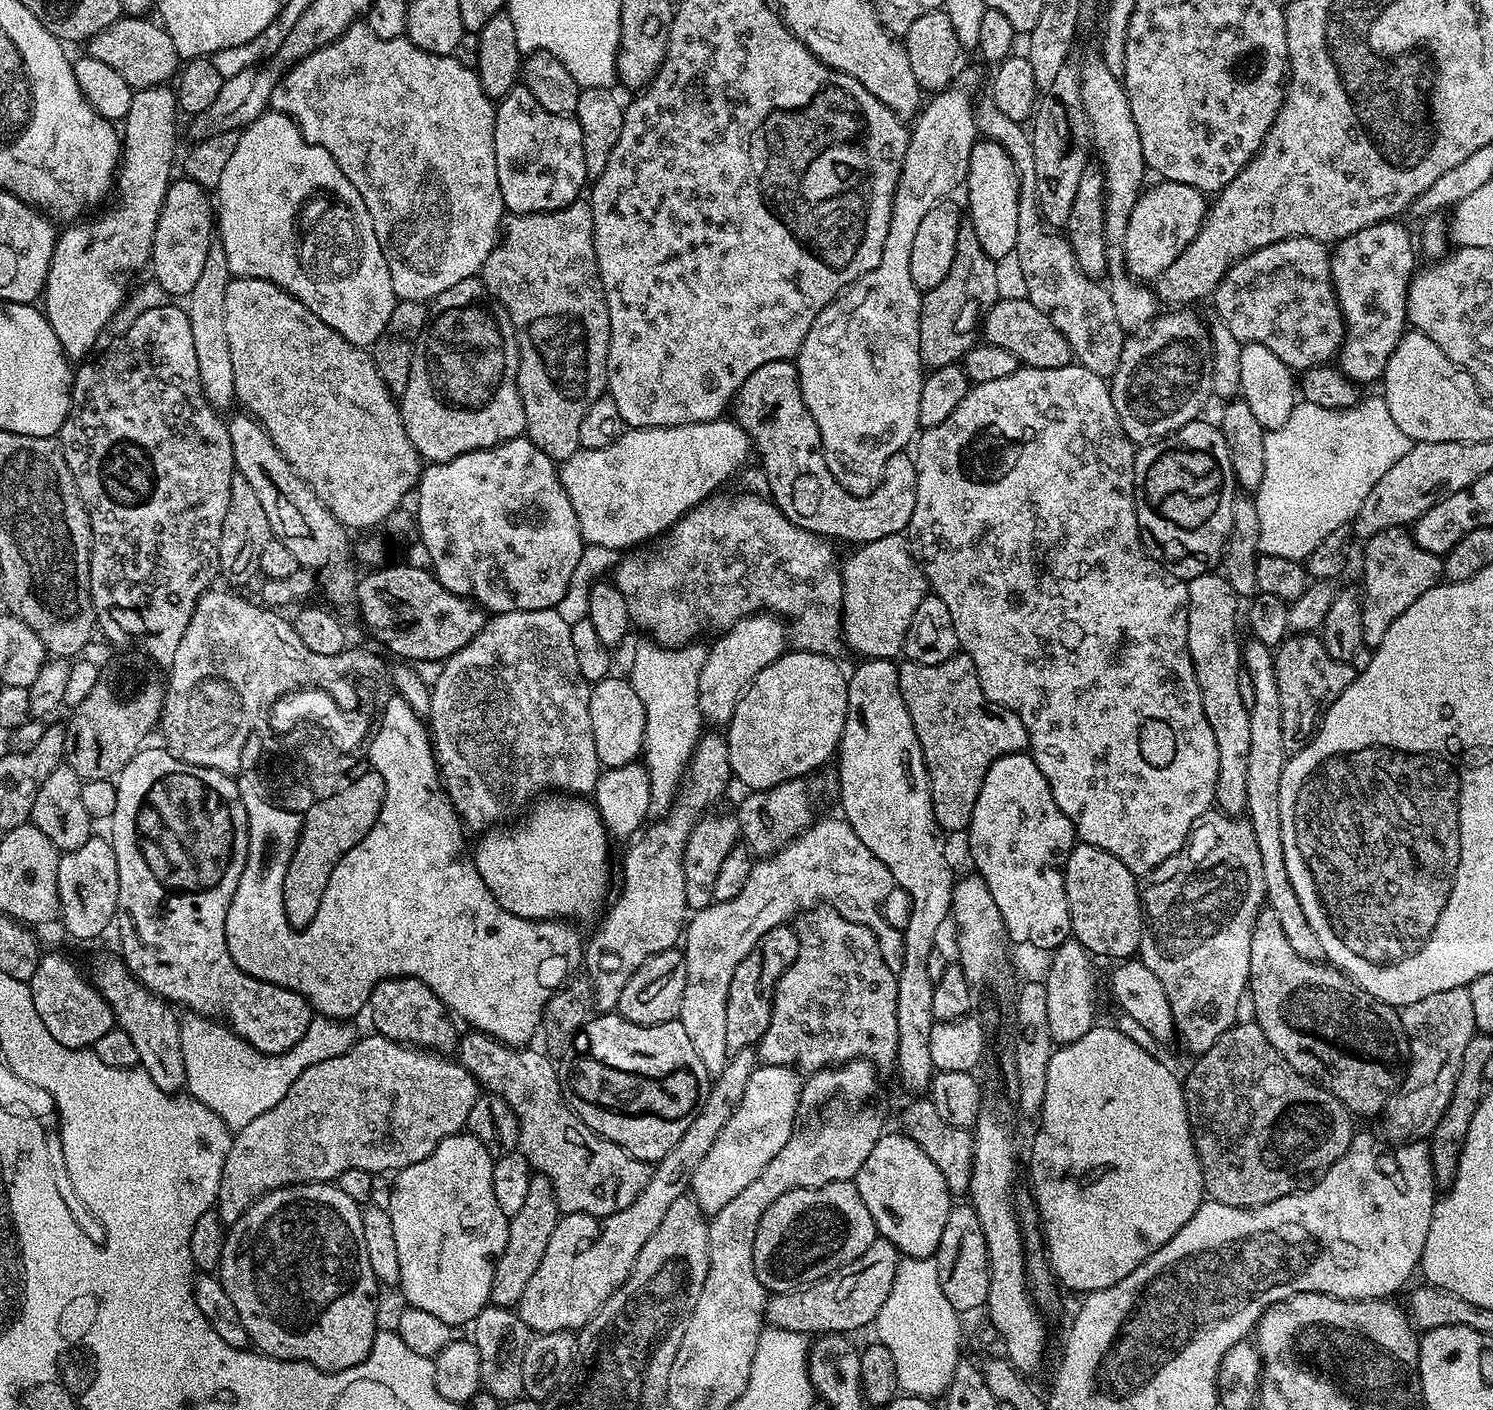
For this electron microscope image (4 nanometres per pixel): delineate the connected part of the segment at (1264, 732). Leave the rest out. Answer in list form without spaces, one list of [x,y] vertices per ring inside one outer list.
[[[1249,639],[1242,648],[1242,668],[1254,682],[1254,706],[1248,708],[1250,714],[1250,754],[1246,758],[1246,819],[1254,830],[1254,842],[1258,842],[1258,854],[1262,854],[1262,878],[1264,879],[1264,899],[1266,907],[1274,910],[1278,926],[1286,933],[1290,947],[1302,958],[1324,960],[1322,942],[1318,942],[1306,914],[1302,914],[1302,904],[1294,886],[1290,886],[1290,874],[1286,874],[1286,854],[1282,850],[1282,814],[1278,806],[1278,790],[1282,786],[1282,770],[1286,753],[1282,746],[1282,698],[1278,690],[1276,657],[1273,649],[1262,642]]]

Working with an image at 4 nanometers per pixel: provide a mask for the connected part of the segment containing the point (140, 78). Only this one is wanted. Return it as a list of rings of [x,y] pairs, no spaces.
[[[124,16],[106,26],[106,30],[87,41],[86,52],[87,55],[106,62],[106,66],[118,70],[118,74],[122,74],[122,78],[126,78],[126,82],[134,90],[168,84],[177,75],[182,64],[182,57],[174,50],[174,42],[168,31],[155,19],[138,16]]]

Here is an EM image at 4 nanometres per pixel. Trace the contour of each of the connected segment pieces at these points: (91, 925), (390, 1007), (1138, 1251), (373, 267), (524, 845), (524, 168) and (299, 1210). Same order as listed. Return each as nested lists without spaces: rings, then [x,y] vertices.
[[[100,834],[93,835],[91,840],[85,842],[82,846],[78,846],[78,850],[70,850],[61,855],[58,862],[58,898],[60,899],[60,914],[58,917],[59,923],[64,923],[64,928],[76,940],[92,940],[95,936],[100,936],[109,927],[113,927],[116,918],[116,907],[118,906],[118,858],[114,858],[114,850],[111,843],[107,839],[104,840]]]
[[[395,976],[389,980],[378,982],[368,999],[367,1011],[372,1012],[372,1024],[379,1035],[390,1038],[394,1042],[413,1048],[423,1048],[437,1054],[452,1054],[458,1048],[458,1031],[456,1032],[457,1021],[450,1015],[447,1006],[439,1000],[418,978],[413,976]]]
[[[1093,1026],[1078,1041],[1059,1045],[1050,1058],[1050,1070],[1046,1070],[1046,1094],[1038,1113],[1040,1129],[1032,1140],[1032,1153],[1028,1156],[1028,1180],[1032,1183],[1030,1199],[1036,1205],[1036,1214],[1042,1225],[1044,1251],[1048,1264],[1057,1281],[1063,1287],[1065,1284],[1072,1292],[1087,1294],[1106,1290],[1114,1286],[1114,1282],[1122,1282],[1122,1278],[1126,1278],[1126,1274],[1142,1266],[1142,1262],[1146,1262],[1150,1254],[1166,1246],[1166,1242],[1170,1242],[1170,1238],[1174,1238],[1174,1234],[1178,1234],[1178,1230],[1182,1230],[1182,1226],[1186,1226],[1186,1222],[1194,1218],[1194,1210],[1198,1210],[1198,1206],[1206,1199],[1204,1179],[1196,1147],[1192,1141],[1188,1107],[1184,1101],[1181,1081],[1178,1076],[1176,1080],[1175,1074],[1162,1061],[1155,1060],[1156,1058],[1153,1053],[1138,1046],[1137,1042],[1131,1041],[1116,1026],[1110,1028]]]
[[[271,110],[263,112],[240,132],[234,155],[226,162],[226,170],[222,170],[222,178],[214,190],[218,205],[218,242],[228,252],[233,270],[250,270],[251,275],[260,280],[277,284],[351,344],[371,346],[378,334],[386,330],[386,322],[390,322],[397,301],[378,234],[374,234],[374,228],[368,228],[368,223],[374,226],[374,222],[362,218],[366,252],[362,250],[362,256],[348,260],[348,276],[338,272],[326,280],[326,284],[312,282],[298,272],[294,260],[296,248],[292,248],[292,214],[298,206],[298,198],[304,202],[302,194],[320,180],[345,179],[346,174],[342,174],[335,158],[322,146],[311,144],[290,117]]]
[[[552,794],[547,798],[540,798],[535,801],[534,807],[523,817],[524,824],[520,824],[517,828],[508,828],[512,826],[496,826],[491,830],[485,831],[479,837],[480,840],[474,844],[474,859],[478,874],[482,874],[482,882],[486,882],[486,886],[490,890],[490,894],[494,894],[497,904],[504,907],[505,912],[509,912],[512,917],[518,920],[564,920],[567,918],[572,922],[580,922],[576,920],[588,920],[592,915],[603,913],[606,908],[608,896],[608,883],[613,883],[614,876],[608,873],[608,843],[610,837],[608,835],[608,827],[602,822],[600,812],[597,810],[595,803],[586,801],[584,798],[568,798],[564,800],[559,795]]]
[[[517,86],[496,104],[494,142],[498,186],[509,213],[557,212],[585,191],[588,175],[582,158],[582,130],[572,116],[550,114],[530,90]]]
[[[332,1182],[315,1184],[290,1184],[286,1188],[275,1188],[267,1192],[260,1200],[256,1200],[227,1229],[220,1255],[218,1277],[226,1293],[238,1310],[238,1318],[242,1318],[242,1326],[246,1326],[246,1334],[251,1347],[255,1351],[272,1356],[275,1360],[304,1360],[324,1372],[341,1372],[350,1366],[358,1366],[370,1354],[374,1346],[374,1338],[378,1331],[376,1325],[376,1288],[378,1281],[371,1270],[369,1255],[366,1252],[365,1234],[362,1234],[362,1208],[350,1198],[350,1194],[342,1194],[342,1190]]]

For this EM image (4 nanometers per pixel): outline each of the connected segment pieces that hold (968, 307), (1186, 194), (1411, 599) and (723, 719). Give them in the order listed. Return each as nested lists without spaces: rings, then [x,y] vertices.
[[[961,219],[958,242],[954,242],[954,262],[950,262],[946,278],[923,293],[920,302],[920,360],[925,369],[963,361],[964,355],[977,343],[982,317],[994,307],[1001,295],[1000,276],[996,268],[997,261],[988,257],[978,243],[978,234],[971,220]]]
[[[1161,179],[1153,188],[1145,187],[1136,199],[1124,235],[1124,267],[1140,282],[1154,282],[1194,242],[1204,224],[1206,196],[1194,186]]]
[[[1391,528],[1374,534],[1364,547],[1364,588],[1362,587],[1362,634],[1367,647],[1375,649],[1386,638],[1386,630],[1409,606],[1414,606],[1426,590],[1441,583],[1444,561],[1418,546],[1411,531]]]
[[[757,614],[742,618],[713,640],[716,641],[708,648],[706,666],[702,666],[702,674],[698,678],[698,706],[701,717],[712,723],[709,725],[727,726],[745,688],[762,669],[770,666],[770,662],[784,655],[790,637],[783,619],[772,614]]]

